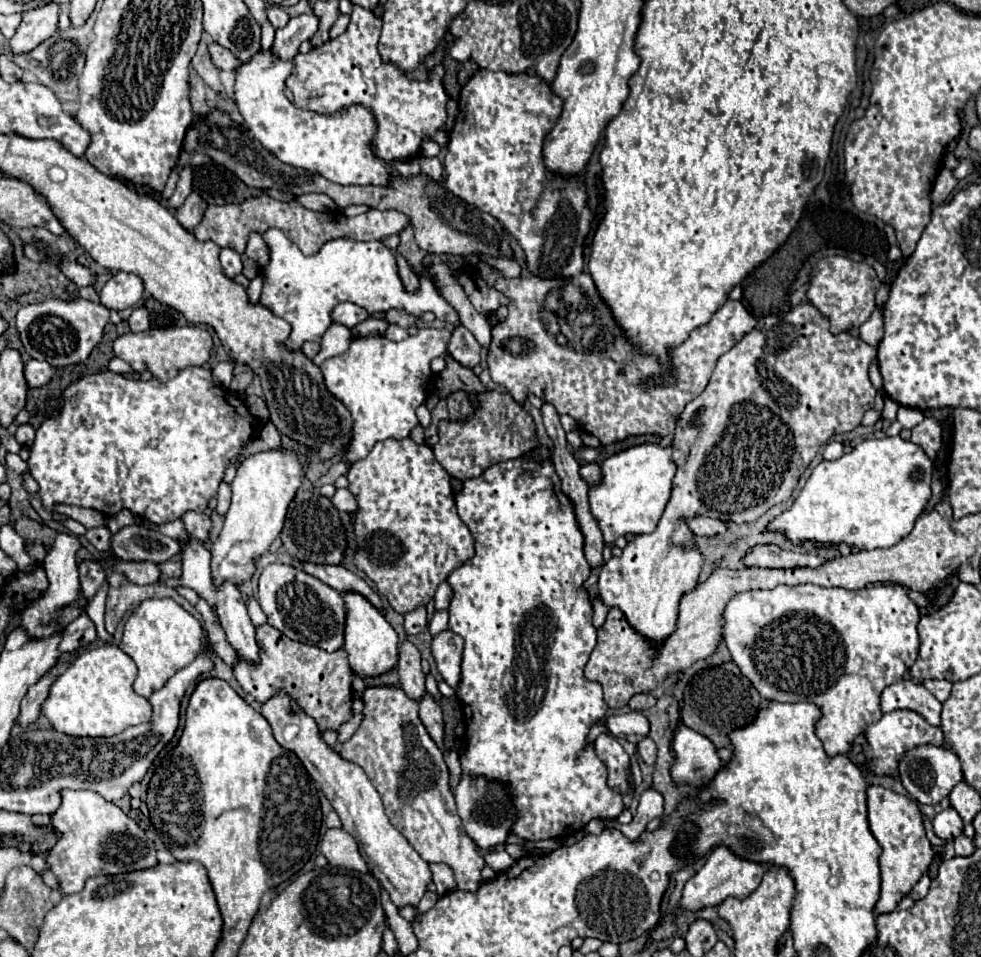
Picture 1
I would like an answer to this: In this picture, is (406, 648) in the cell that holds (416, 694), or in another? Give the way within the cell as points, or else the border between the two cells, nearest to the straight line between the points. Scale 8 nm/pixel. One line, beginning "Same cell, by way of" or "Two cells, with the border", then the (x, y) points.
Same cell, by way of (403, 671)

